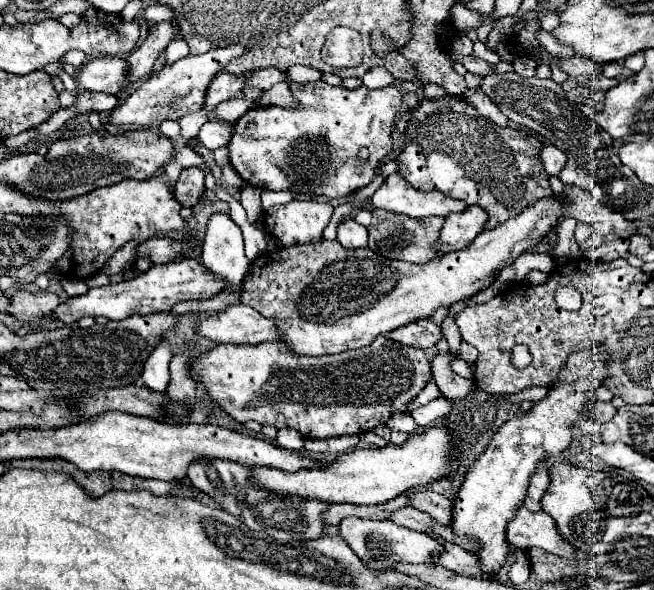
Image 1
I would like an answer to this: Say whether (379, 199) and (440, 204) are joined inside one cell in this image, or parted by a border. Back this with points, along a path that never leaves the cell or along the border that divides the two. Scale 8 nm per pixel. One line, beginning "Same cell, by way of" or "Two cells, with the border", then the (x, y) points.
Same cell, by way of (410, 209)

